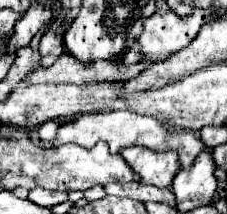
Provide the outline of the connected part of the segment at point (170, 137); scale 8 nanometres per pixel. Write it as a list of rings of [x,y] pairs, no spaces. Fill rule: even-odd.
[[[107,111],[107,113],[85,113],[77,117],[71,123],[65,123],[59,127],[57,137],[51,143],[43,143],[41,147],[57,147],[63,143],[77,143],[85,147],[93,147],[97,141],[105,141],[113,153],[119,153],[119,149],[129,147],[129,145],[143,145],[153,151],[177,151],[179,163],[183,169],[191,167],[193,161],[197,159],[199,153],[207,151],[207,145],[201,141],[201,137],[189,129],[167,129],[161,125],[155,117],[149,115],[139,115],[131,111]]]

